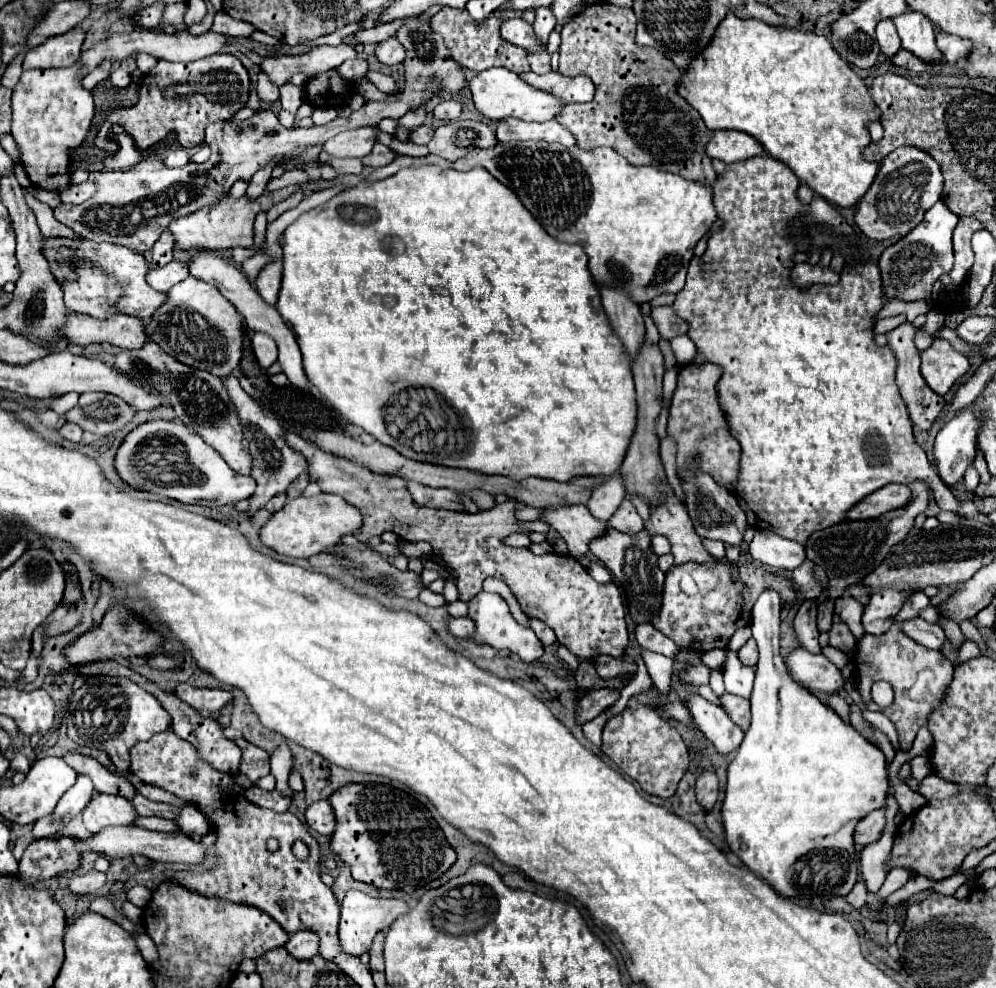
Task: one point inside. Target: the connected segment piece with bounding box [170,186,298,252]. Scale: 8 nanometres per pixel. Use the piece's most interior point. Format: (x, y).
(230, 222)

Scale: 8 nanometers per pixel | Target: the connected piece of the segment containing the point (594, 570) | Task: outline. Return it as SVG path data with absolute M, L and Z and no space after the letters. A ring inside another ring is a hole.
M582 558L580 562L588 568L588 572L590 572L598 582L604 582L604 584L606 584L606 582L612 582L612 574L610 574L604 566L600 566L600 564L596 564L596 562L590 562L588 558Z

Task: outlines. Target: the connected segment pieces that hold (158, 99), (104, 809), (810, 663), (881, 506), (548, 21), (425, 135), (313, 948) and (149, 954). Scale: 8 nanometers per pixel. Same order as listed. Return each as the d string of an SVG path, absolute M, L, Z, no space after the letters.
M214 54L210 58L202 58L190 64L172 64L166 60L160 60L156 64L156 68L152 68L140 82L140 100L136 106L132 108L120 108L114 110L108 120L104 122L104 126L100 128L100 136L96 138L96 146L102 146L102 138L106 136L108 128L112 124L120 124L136 142L136 146L140 150L148 150L150 146L154 146L158 140L162 140L166 134L176 132L176 140L182 148L194 148L198 144L204 142L204 128L210 122L216 120L228 120L232 118L240 108L246 106L248 100L248 92L250 92L250 80L248 80L248 72L246 68L240 64L240 60L232 54Z
M96 794L82 816L90 836L102 832L108 826L134 826L134 820L138 818L132 802L126 802L126 798L122 796L110 794Z
M798 648L796 652L788 654L786 666L792 678L810 692L820 690L834 694L844 686L842 672L826 656L810 654L806 648Z
M888 484L888 486L872 492L870 496L862 498L862 502L858 502L858 506L852 506L846 520L878 518L886 510L892 510L892 508L896 510L896 508L906 506L908 500L910 500L908 486L904 486L904 484Z
M548 6L538 8L533 23L533 28L538 39L546 42L548 34L554 30L554 26L556 26L556 22L554 22L554 14L550 14L550 8Z
M420 126L418 130L410 132L410 142L414 142L414 144L428 144L432 136L434 136L434 128Z
M296 932L286 942L286 950L298 960L310 960L318 954L318 936L314 932Z
M140 932L140 934L134 934L134 938L136 938L136 942L138 942L138 948L140 948L144 960L146 960L146 962L152 962L152 960L158 956L158 950L156 950L152 938L150 938L148 934L142 934L142 932Z

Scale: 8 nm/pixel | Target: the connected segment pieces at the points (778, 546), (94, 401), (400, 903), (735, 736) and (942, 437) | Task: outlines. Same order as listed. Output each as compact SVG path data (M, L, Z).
M756 530L750 542L750 554L756 562L778 570L794 570L806 560L804 548L798 542L780 538L770 530Z
M88 392L82 394L78 404L66 412L66 422L78 424L84 432L108 436L110 432L124 428L134 414L134 408L114 394Z
M350 890L344 900L342 900L342 918L340 918L340 944L342 950L352 954L352 956L360 956L364 952L370 950L372 940L378 932L390 928L390 924L406 914L410 908L404 900L382 900L382 898L372 898L364 892L358 890Z
M692 694L688 710L692 712L698 730L714 744L720 756L728 756L742 744L744 732L730 720L730 716L720 706L704 700L700 694Z
M964 408L950 418L938 432L934 442L934 462L938 476L948 488L962 482L968 466L974 464L974 444L978 438L980 420L974 408Z

